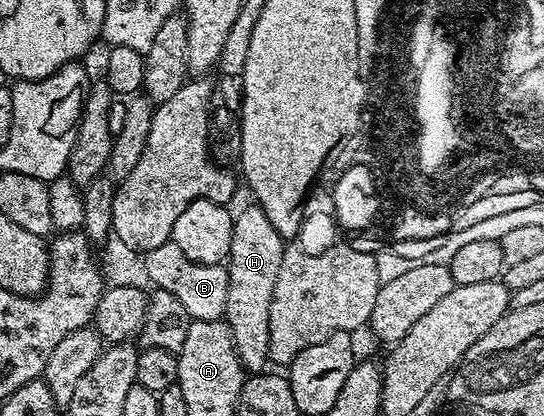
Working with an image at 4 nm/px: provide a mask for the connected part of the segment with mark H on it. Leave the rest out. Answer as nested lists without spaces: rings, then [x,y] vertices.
[[[250,205],[234,214],[231,249],[227,260],[227,305],[223,318],[233,334],[239,361],[249,373],[261,373],[270,366],[271,297],[275,293],[279,265],[283,265],[286,249],[286,240],[275,233],[275,225],[271,225],[270,218],[261,207]]]

